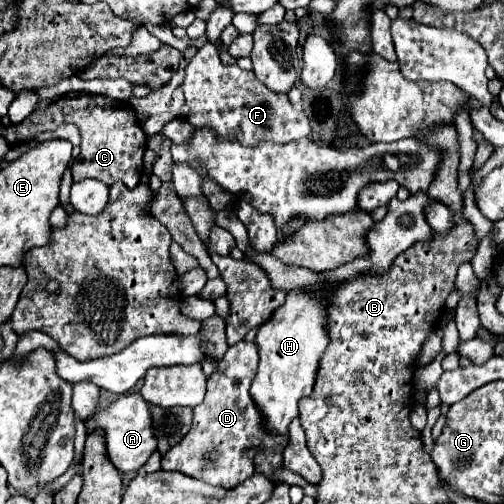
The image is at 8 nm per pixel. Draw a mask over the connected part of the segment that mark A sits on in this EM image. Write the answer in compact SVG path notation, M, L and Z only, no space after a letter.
M125 393L117 401L113 401L109 407L99 409L85 421L87 433L93 433L97 429L105 431L105 443L107 443L107 457L109 461L121 471L121 473L131 473L139 471L149 455L157 449L157 439L153 435L151 427L151 415L149 415L149 405L139 393Z

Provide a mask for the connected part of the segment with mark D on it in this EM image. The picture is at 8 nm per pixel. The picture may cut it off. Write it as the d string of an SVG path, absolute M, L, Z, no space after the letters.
M241 341L231 345L219 359L217 375L207 379L203 403L193 407L193 425L189 433L169 449L161 459L161 469L179 471L193 479L201 479L215 487L237 487L255 473L255 457L261 449L281 453L287 435L273 435L265 427L265 417L249 395L251 381L257 373L257 343Z

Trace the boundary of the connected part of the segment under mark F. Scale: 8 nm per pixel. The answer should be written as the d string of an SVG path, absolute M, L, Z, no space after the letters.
M213 41L197 49L189 61L181 89L185 95L183 109L149 116L142 125L147 137L159 133L163 125L173 119L185 119L197 129L213 129L221 141L241 141L241 145L259 145L261 141L291 143L311 133L307 115L295 109L285 93L273 93L253 71L245 71L237 63L225 65L219 57L219 45Z

